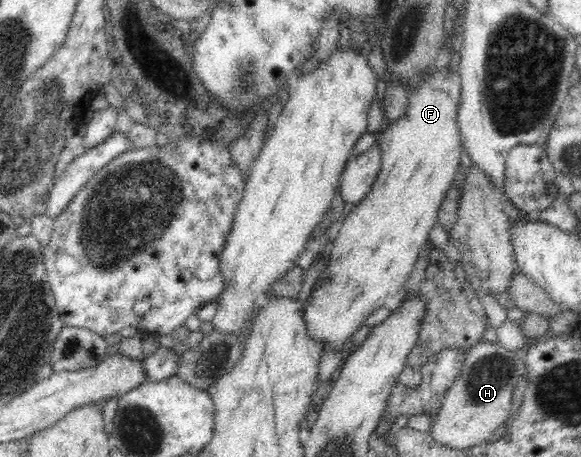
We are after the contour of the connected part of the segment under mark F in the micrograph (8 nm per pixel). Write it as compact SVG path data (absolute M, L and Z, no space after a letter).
M444 71L437 73L432 79L428 79L425 74L418 77L413 84L408 86L408 105L406 106L404 114L402 114L395 122L391 123L383 132L383 138L379 140L378 147L381 153L381 166L377 173L376 179L373 181L372 187L369 192L354 206L348 208L346 214L342 217L342 221L336 225L332 245L328 254L328 259L325 260L324 273L322 277L316 282L316 287L309 294L309 298L304 304L302 310L302 321L305 325L305 331L309 335L311 341L321 343L323 351L332 352L339 351L343 353L348 341L365 325L365 320L369 318L378 308L385 304L387 298L395 296L402 290L403 284L409 278L413 265L417 258L419 258L419 251L428 242L429 231L437 224L436 218L438 208L445 193L452 187L452 180L459 168L459 155L463 154L461 150L461 137L459 137L459 128L456 123L456 112L458 107L458 100L460 97L460 82L458 79L458 72L449 77L443 75Z

